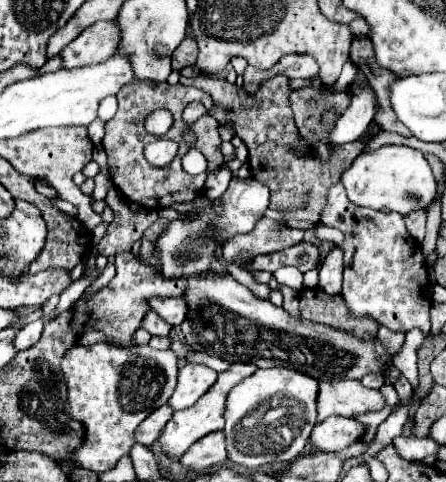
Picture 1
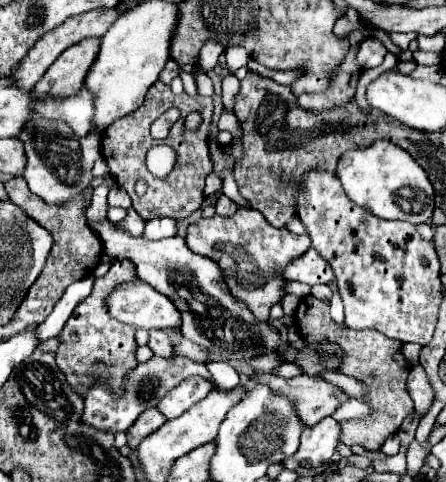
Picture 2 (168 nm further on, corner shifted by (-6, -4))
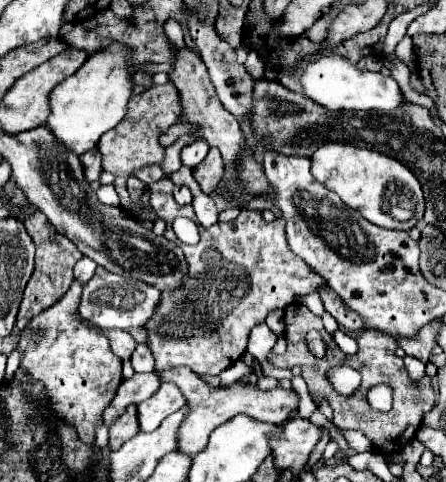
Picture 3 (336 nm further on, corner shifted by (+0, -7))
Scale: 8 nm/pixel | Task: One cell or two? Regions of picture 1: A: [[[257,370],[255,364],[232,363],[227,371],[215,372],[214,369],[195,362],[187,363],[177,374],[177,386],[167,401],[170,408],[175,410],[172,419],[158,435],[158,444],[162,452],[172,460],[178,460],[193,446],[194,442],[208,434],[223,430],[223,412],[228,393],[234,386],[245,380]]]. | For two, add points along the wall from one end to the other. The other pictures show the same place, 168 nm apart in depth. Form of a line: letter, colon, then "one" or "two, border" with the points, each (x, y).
A: two, border (218, 373), (213, 384), (195, 403), (175, 411)

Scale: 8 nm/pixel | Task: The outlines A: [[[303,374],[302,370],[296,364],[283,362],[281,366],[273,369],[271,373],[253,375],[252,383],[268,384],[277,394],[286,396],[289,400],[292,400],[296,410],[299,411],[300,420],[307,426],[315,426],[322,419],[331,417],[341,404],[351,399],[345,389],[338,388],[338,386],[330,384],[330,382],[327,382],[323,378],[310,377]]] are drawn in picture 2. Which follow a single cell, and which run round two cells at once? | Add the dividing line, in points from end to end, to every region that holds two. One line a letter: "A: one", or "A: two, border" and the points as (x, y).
A: two, border (270, 373), (286, 379), (302, 375)

